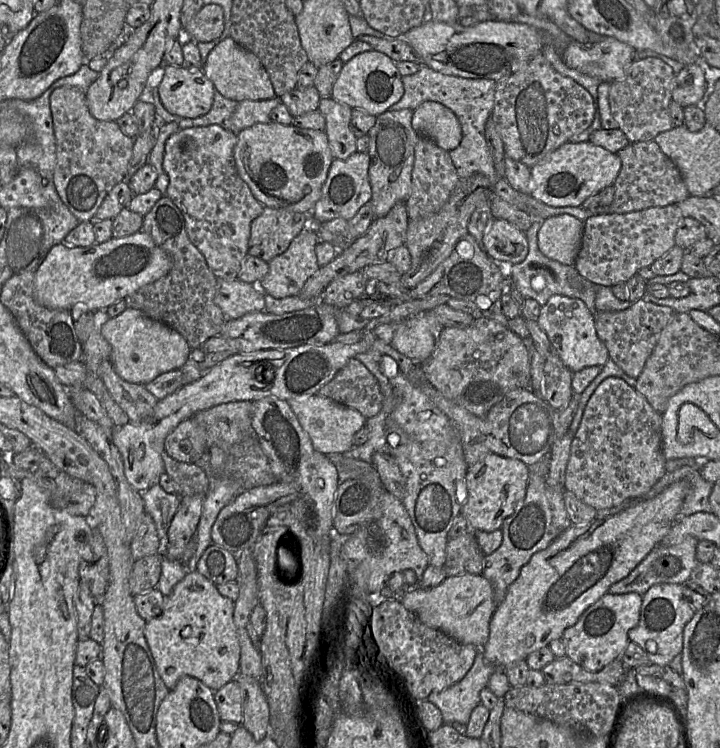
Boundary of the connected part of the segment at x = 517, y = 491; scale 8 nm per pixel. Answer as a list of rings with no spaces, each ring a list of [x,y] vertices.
[[[489,454],[468,467],[465,488],[457,487],[457,498],[462,504],[461,514],[466,518],[471,531],[492,532],[501,529],[503,521],[511,516],[518,503],[526,495],[530,478],[529,467],[518,459]]]

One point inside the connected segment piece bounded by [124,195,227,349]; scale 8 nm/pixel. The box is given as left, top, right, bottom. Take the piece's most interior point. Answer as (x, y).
(184, 299)

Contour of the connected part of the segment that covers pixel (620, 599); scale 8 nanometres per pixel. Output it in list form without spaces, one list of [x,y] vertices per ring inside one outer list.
[[[635,592],[604,594],[582,613],[573,626],[565,629],[562,638],[566,656],[591,672],[598,672],[615,659],[620,659],[629,643],[629,630],[639,622],[641,605],[642,596]]]

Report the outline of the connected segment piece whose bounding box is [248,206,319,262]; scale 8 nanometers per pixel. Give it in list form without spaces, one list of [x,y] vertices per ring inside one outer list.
[[[264,207],[263,212],[251,224],[248,254],[269,262],[287,250],[292,240],[304,227],[318,227],[308,219],[309,213],[292,211],[286,208]]]

